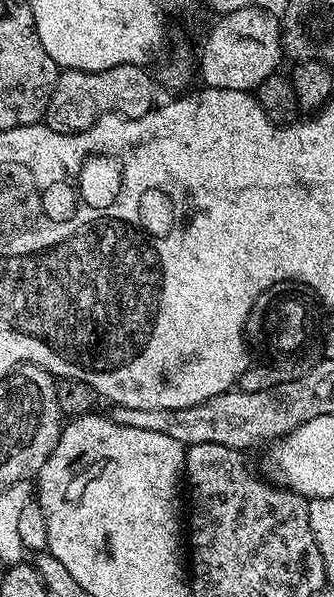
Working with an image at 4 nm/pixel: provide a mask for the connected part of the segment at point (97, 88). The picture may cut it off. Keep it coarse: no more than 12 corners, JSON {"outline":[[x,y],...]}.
{"outline":[[144,66],[66,70],[46,125],[78,134],[102,116],[146,116],[158,102]]}

